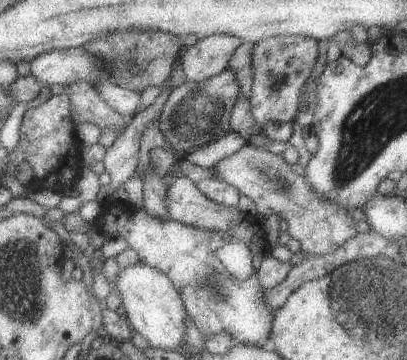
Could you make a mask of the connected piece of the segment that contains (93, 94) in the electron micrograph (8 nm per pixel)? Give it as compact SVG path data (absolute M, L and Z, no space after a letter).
M77 81L73 85L68 85L67 94L74 123L93 123L102 130L109 128L116 132L117 137L128 126L129 120L107 105L96 86L91 83Z

